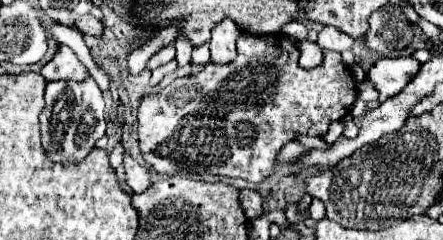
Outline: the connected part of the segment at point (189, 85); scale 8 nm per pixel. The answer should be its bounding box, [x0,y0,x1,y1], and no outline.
[137,33,357,183]

